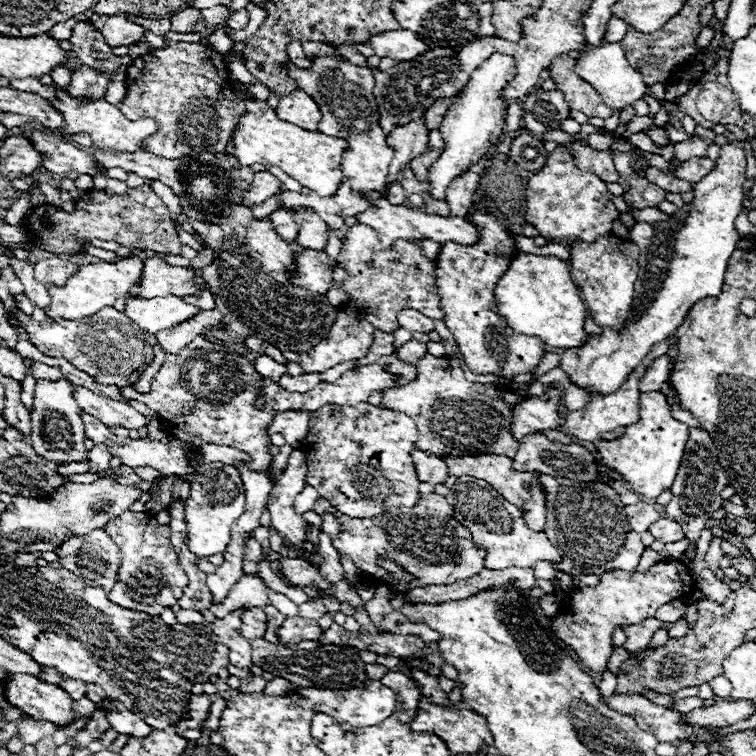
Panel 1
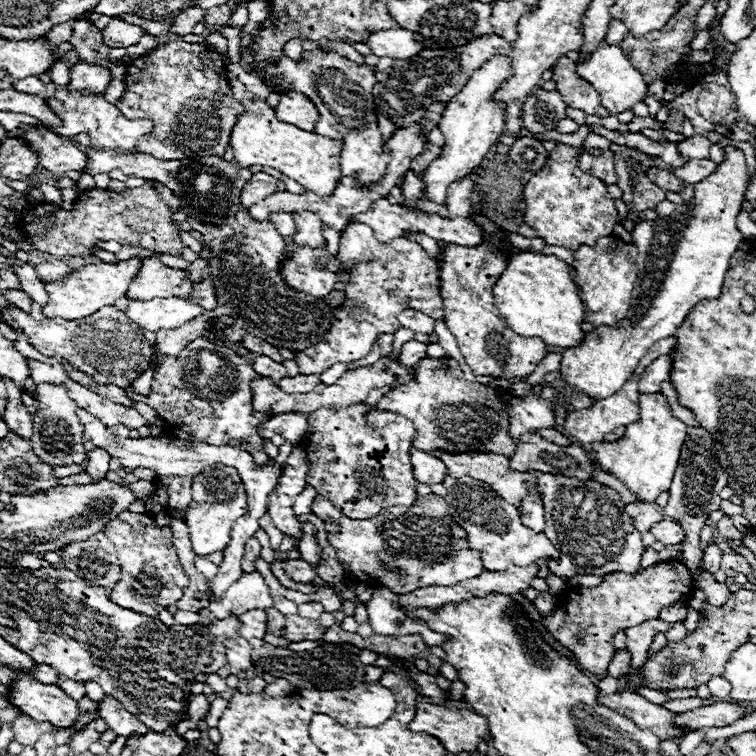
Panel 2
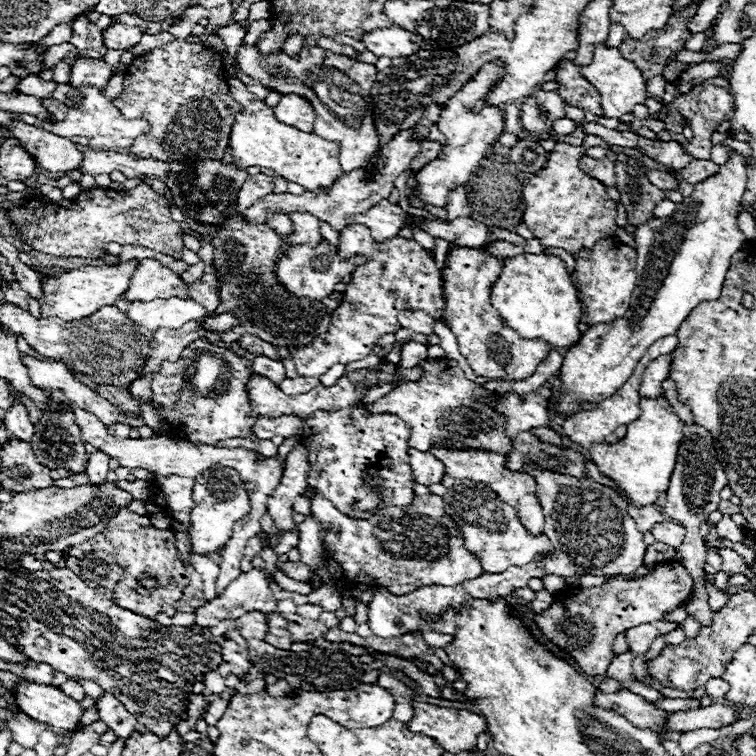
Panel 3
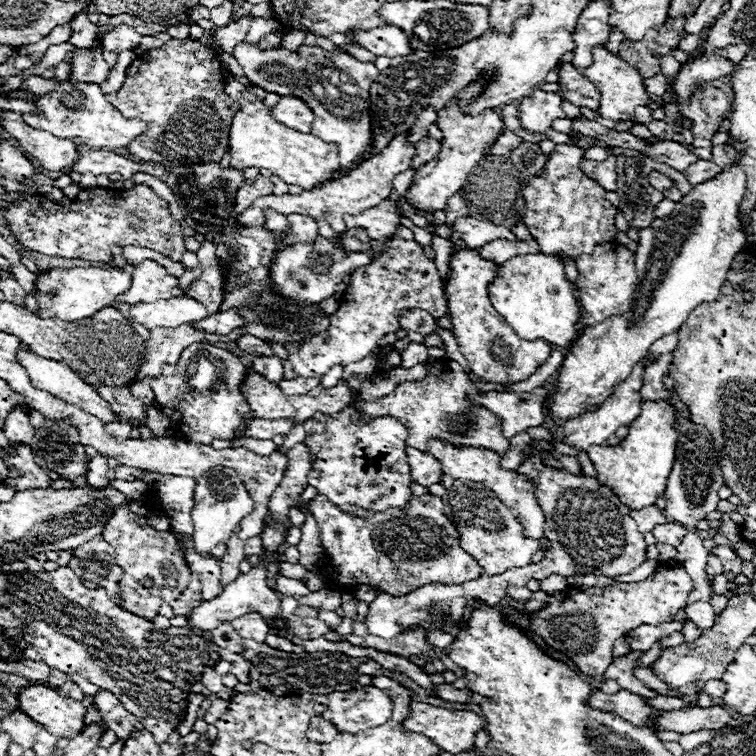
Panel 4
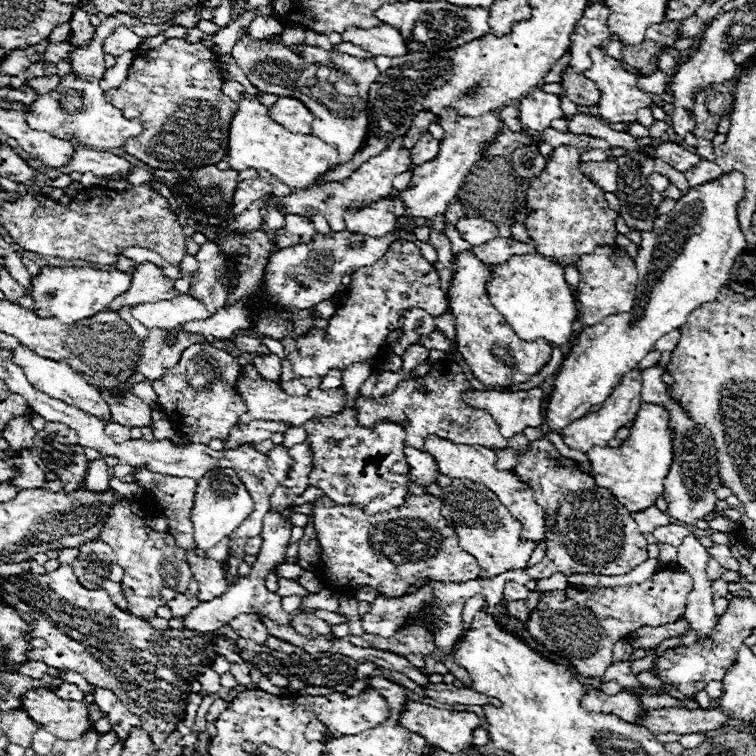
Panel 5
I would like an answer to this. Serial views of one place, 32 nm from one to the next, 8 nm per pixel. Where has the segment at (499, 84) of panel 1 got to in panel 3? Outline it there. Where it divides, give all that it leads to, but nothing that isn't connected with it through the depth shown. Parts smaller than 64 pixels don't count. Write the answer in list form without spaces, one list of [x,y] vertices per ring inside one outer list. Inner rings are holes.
[[[488,64],[484,66],[474,80],[470,80],[452,100],[448,100],[448,104],[442,108],[440,112],[440,120],[438,120],[438,128],[444,134],[444,144],[442,144],[442,152],[438,154],[436,160],[432,160],[430,164],[426,164],[422,170],[416,172],[416,198],[420,198],[424,204],[432,204],[438,208],[446,206],[448,194],[464,184],[474,168],[480,164],[480,160],[486,156],[486,152],[490,150],[490,146],[500,138],[500,134],[504,132],[504,118],[502,118],[502,108],[500,106],[486,106],[482,108],[478,114],[472,114],[472,106],[482,100],[488,90],[502,78],[502,68],[500,64]]]

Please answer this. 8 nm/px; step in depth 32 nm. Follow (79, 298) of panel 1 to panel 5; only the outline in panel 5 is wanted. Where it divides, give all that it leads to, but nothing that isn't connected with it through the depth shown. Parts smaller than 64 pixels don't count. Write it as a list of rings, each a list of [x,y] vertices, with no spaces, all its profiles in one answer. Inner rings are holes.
[[[44,266],[32,278],[28,296],[34,300],[34,314],[40,318],[58,318],[62,324],[74,324],[82,318],[90,318],[102,312],[116,296],[124,294],[130,286],[130,274],[120,270],[98,270],[98,268],[60,268]]]

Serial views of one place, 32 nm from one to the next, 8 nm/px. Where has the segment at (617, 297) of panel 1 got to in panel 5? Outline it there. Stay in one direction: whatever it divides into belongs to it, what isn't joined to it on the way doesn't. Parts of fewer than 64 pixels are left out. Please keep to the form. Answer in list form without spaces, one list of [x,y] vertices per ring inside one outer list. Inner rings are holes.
[[[602,246],[596,248],[594,254],[582,256],[578,264],[578,272],[580,272],[580,284],[578,284],[580,320],[586,326],[594,326],[610,314],[620,314],[632,308],[638,274],[636,274],[636,266],[632,264],[632,258],[626,252],[622,252],[618,246]]]

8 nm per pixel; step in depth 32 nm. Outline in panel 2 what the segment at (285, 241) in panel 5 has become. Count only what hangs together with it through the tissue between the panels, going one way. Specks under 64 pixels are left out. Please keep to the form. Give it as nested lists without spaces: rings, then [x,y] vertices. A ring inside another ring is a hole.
[[[294,212],[294,224],[296,224],[296,234],[292,236],[292,242],[296,246],[310,246],[318,248],[326,240],[322,236],[322,220],[312,214],[312,212]]]

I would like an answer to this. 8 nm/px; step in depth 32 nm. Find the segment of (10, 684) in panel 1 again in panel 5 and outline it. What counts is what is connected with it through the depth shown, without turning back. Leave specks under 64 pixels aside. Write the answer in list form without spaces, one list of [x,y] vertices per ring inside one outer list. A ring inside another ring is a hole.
[[[50,690],[26,692],[22,708],[34,722],[42,724],[60,740],[78,740],[84,732],[88,732],[88,726],[92,726],[84,702],[60,700]]]

